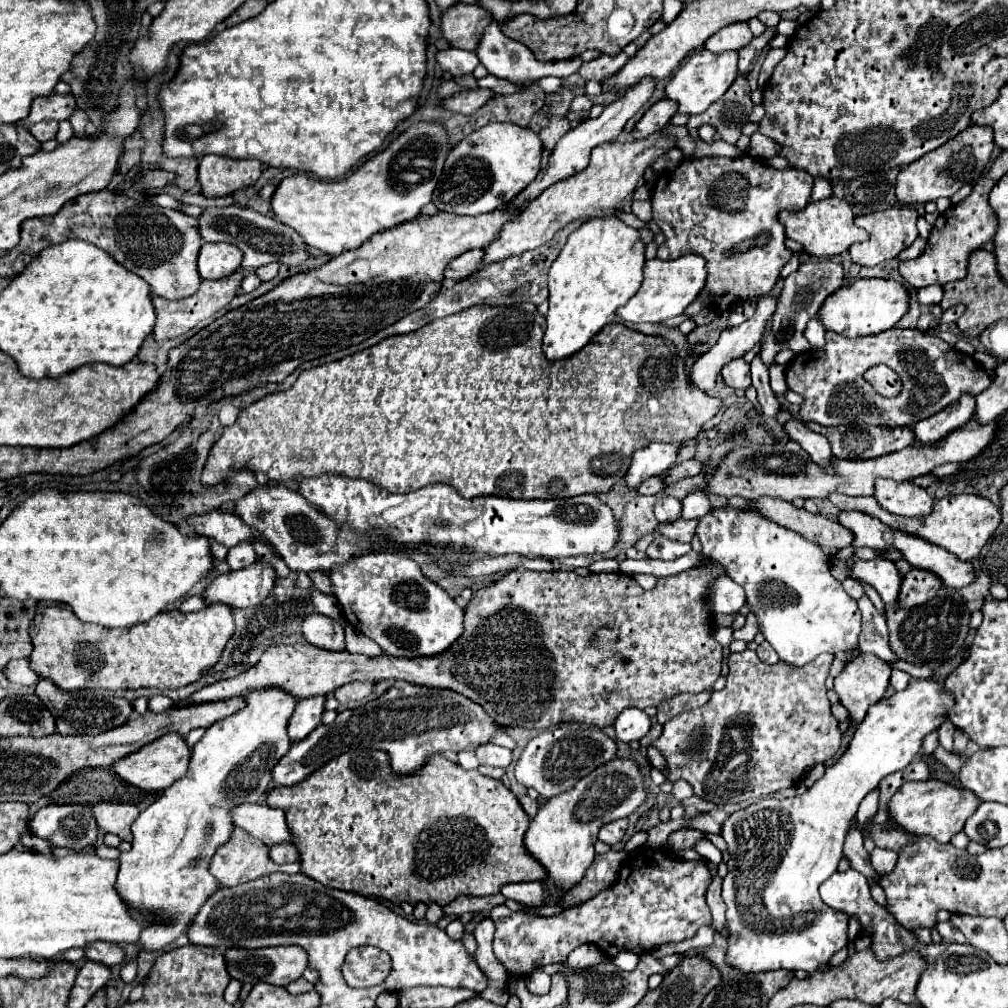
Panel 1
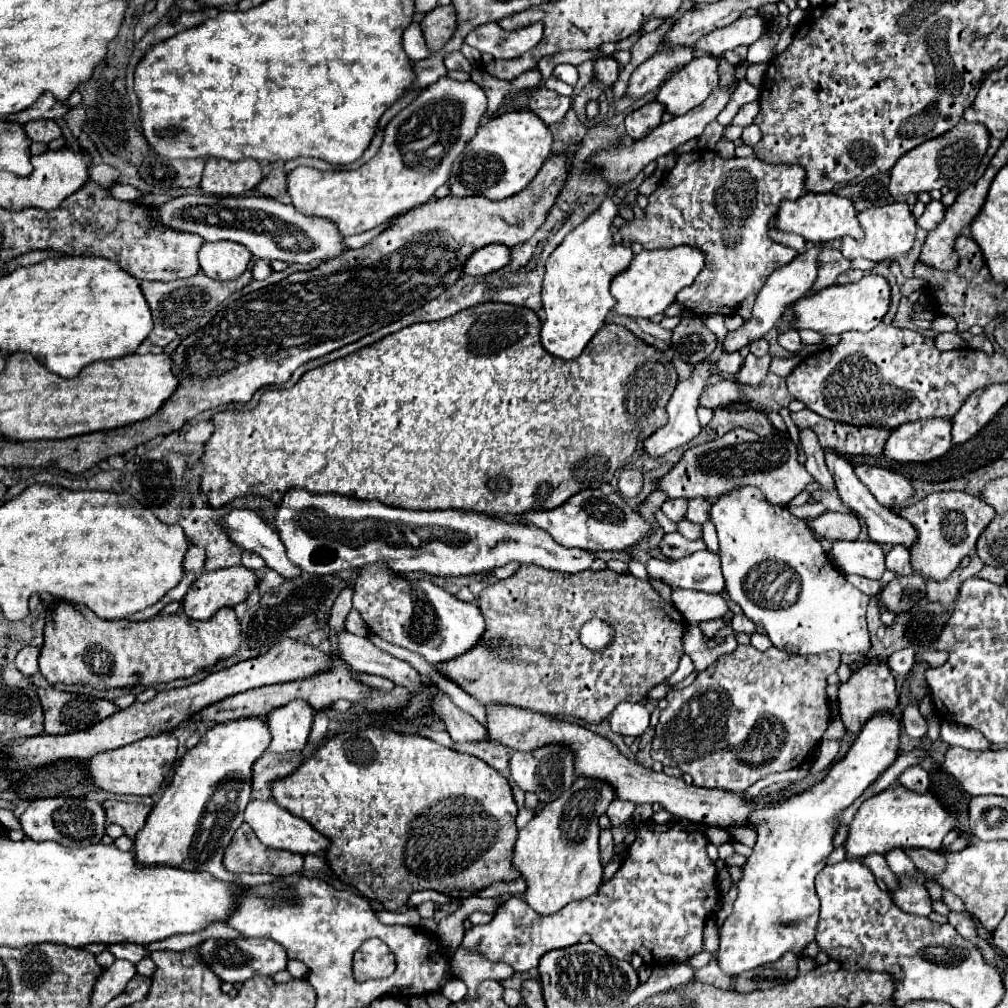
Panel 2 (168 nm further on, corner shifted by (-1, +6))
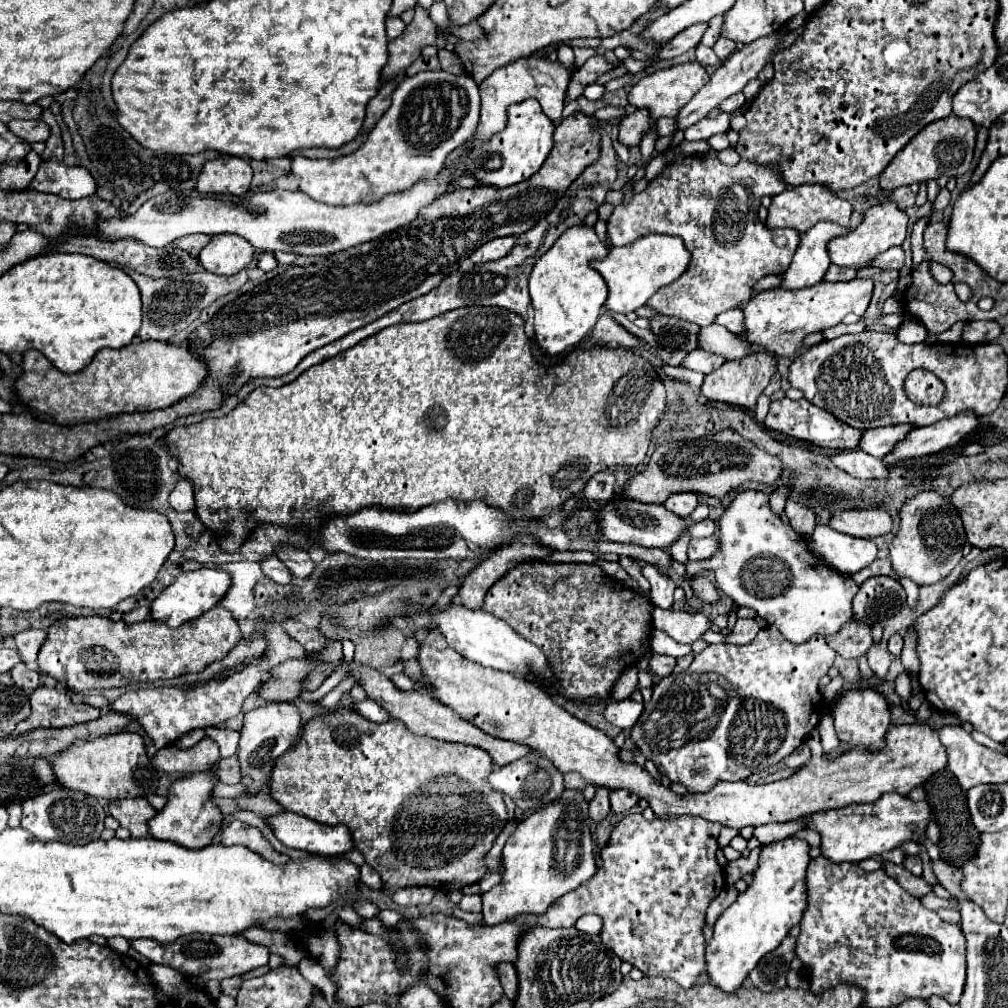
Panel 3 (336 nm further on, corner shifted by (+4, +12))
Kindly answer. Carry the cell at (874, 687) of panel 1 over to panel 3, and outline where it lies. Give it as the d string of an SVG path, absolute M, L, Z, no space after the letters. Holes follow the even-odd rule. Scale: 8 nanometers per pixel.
M874 689L850 691L836 701L834 723L836 723L838 739L842 743L848 743L852 747L866 747L870 751L880 751L886 745L886 731L890 727L890 711L888 711L886 699Z

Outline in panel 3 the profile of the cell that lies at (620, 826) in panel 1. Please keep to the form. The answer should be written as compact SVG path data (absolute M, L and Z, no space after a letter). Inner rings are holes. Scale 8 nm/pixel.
M620 789L620 791L614 791L610 795L610 803L612 803L612 813L626 813L628 809L632 809L634 805L638 805L640 797L626 791L626 789Z

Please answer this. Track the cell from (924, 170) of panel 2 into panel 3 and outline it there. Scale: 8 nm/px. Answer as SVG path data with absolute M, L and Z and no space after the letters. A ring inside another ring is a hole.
M950 115L942 121L930 123L902 151L898 151L898 155L882 171L880 189L892 191L902 185L938 179L940 175L962 177L970 169L972 155L974 155L974 143L976 143L976 125L970 123L970 119L958 119L956 115Z

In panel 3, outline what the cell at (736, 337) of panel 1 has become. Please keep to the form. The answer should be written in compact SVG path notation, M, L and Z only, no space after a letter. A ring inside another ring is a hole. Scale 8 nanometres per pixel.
M818 223L814 229L806 231L806 235L802 235L802 241L798 245L798 251L794 253L790 267L786 269L786 273L782 273L782 287L804 289L822 281L824 273L830 267L826 251L830 239L848 235L850 231L852 227L840 227L834 223Z

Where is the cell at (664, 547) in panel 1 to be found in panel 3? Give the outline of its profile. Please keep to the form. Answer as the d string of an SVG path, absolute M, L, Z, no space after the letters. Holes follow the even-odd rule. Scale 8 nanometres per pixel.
M708 537L708 539L690 539L688 557L690 557L690 561L702 561L702 559L710 559L718 551L720 551L720 541L714 539L714 537Z

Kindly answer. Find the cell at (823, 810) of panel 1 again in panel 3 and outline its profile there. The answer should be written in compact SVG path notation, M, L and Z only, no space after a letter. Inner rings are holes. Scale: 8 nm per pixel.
M788 837L762 849L752 885L722 911L714 925L714 935L706 945L706 973L710 981L726 991L736 993L758 961L776 949L794 925L800 923L806 909L806 867L810 863L806 841Z

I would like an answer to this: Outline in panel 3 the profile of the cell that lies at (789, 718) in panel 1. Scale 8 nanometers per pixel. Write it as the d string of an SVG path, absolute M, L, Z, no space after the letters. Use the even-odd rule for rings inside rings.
M764 627L764 629L760 629L760 633L756 635L756 639L752 643L748 643L748 645L724 645L724 643L722 645L708 645L702 653L698 653L694 657L692 665L686 671L668 675L668 677L656 681L652 685L650 705L644 703L642 717L636 721L636 725L630 731L630 741L640 749L640 753L646 759L654 761L654 765L658 767L658 771L662 775L666 775L672 783L684 785L690 793L710 791L718 781L742 781L748 775L760 773L760 771L768 769L770 765L782 761L784 757L792 755L802 745L802 741L806 739L806 735L818 725L818 721L822 717L822 697L818 693L818 679L828 673L828 669L834 663L834 657L836 657L836 651L828 643L824 643L824 637L814 635L806 643L790 643L776 627Z

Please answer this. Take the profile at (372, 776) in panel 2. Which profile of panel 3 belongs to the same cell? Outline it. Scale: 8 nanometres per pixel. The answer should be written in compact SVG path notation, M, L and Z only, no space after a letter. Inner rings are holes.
M336 709L336 711L324 713L324 715L312 717L302 727L298 743L290 751L286 751L284 755L280 755L276 759L276 765L272 771L272 781L270 781L270 795L286 811L304 815L312 821L320 821L326 825L346 825L352 831L352 839L354 839L356 849L364 855L366 863L380 873L388 895L394 889L406 887L406 885L428 885L428 887L434 887L436 891L448 893L452 889L462 889L466 885L478 883L484 877L484 873L488 871L484 857L508 821L502 795L498 795L492 787L488 787L488 775L492 771L494 771L492 757L480 747L462 745L462 743L448 743L448 741L440 741L440 739L432 739L432 737L418 737L412 731L406 731L406 727L402 727L402 723L396 719L390 719L386 723L374 723L374 721L364 719L360 713L356 713L352 709Z

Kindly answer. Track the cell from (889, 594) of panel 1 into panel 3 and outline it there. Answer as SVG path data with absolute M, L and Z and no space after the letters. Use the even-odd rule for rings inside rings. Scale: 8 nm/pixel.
M818 523L812 537L808 539L810 549L816 557L842 575L854 575L868 567L878 553L872 539L858 539L834 531L830 525Z

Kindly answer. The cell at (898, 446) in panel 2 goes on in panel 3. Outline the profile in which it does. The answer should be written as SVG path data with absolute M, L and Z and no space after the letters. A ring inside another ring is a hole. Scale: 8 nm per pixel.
M878 427L864 431L860 437L860 445L866 453L882 459L882 455L890 453L894 449L894 443L902 439L902 435L908 435L914 427Z

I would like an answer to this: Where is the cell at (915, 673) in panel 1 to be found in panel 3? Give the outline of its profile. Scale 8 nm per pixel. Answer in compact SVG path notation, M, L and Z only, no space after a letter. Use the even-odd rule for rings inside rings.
M740 491L732 505L720 519L720 551L708 561L689 561L686 576L681 588L685 591L687 603L692 597L692 590L686 581L703 569L712 569L716 573L718 587L734 599L740 607L756 609L758 617L762 617L768 625L774 625L786 639L792 643L804 643L812 635L830 635L830 631L838 631L842 623L852 619L852 599L858 593L858 583L852 577L838 575L838 571L826 567L810 549L804 537L800 537L790 525L784 525L778 515L772 513L768 505L768 497L762 491Z

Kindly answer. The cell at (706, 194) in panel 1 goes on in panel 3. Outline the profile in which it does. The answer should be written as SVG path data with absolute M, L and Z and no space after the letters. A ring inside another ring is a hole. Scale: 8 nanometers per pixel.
M684 155L684 157L676 159L674 163L666 165L664 171L662 171L658 177L654 177L642 193L636 193L634 199L632 199L628 205L618 205L618 207L614 209L614 213L612 213L612 217L610 217L610 221L608 221L608 235L610 235L610 239L612 239L612 245L626 245L626 243L636 241L636 239L640 239L640 237L644 237L644 235L650 235L650 233L660 233L660 235L678 235L678 237L682 237L686 249L688 249L690 255L692 255L692 257L690 257L690 265L688 265L688 269L684 271L684 275L682 275L680 279L676 279L674 283L670 283L670 285L662 287L660 291L656 291L656 295L648 299L646 307L654 309L658 315L678 317L678 319L684 319L684 321L692 321L692 323L696 323L696 325L700 325L700 327L704 327L704 325L712 325L718 313L728 311L728 309L734 309L734 307L742 307L742 305L746 305L746 303L750 301L750 297L752 297L754 285L756 285L762 277L766 277L766 275L770 275L770 273L784 273L784 271L788 269L788 265L790 265L790 261L792 261L792 255L794 255L794 251L796 251L796 247L798 247L798 243L800 243L800 233L789 228L770 230L766 225L760 225L760 221L758 221L760 199L762 199L764 195L776 195L776 193L782 193L784 189L786 189L784 179L780 179L778 171L774 171L772 167L762 167L762 165L752 163L752 161L740 161L738 165L728 167L728 165L720 163L720 159L712 159L712 157L704 157L704 155Z

